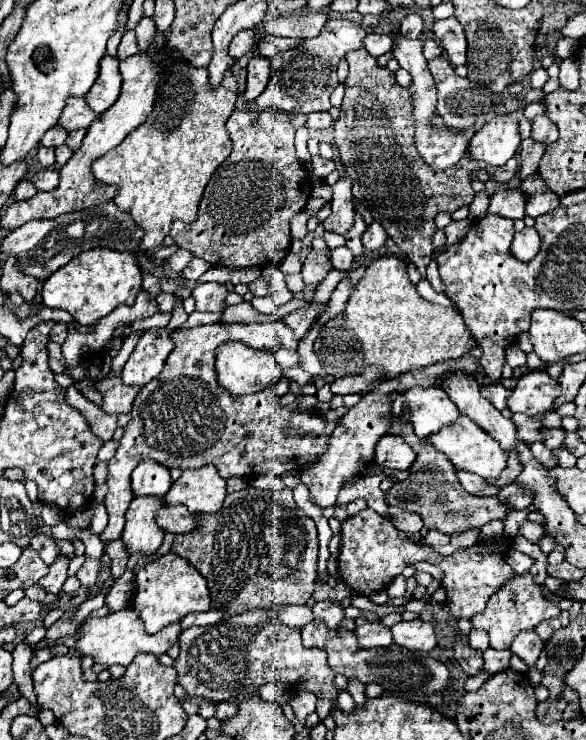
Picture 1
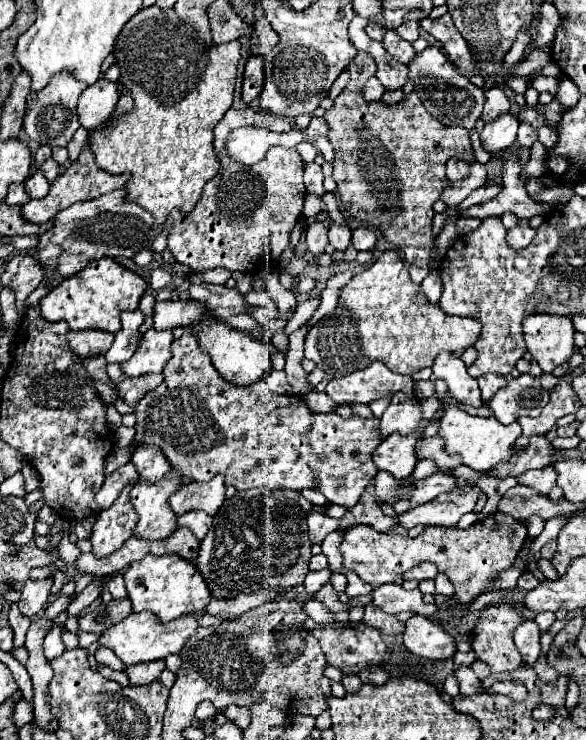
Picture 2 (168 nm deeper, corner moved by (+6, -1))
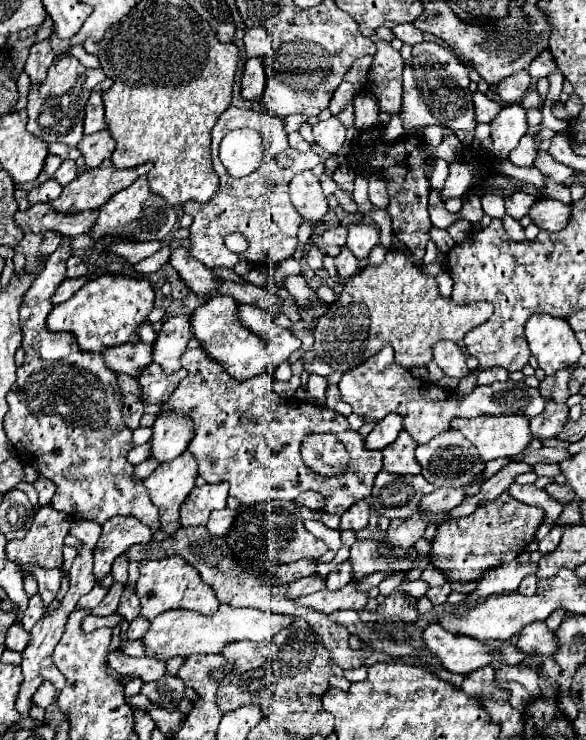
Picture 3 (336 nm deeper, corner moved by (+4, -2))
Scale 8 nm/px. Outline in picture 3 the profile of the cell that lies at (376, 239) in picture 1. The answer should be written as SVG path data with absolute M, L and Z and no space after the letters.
M351 224L349 226L349 236L347 236L347 248L353 252L357 260L363 260L369 256L371 248L379 244L379 230L375 226L361 226L361 224Z

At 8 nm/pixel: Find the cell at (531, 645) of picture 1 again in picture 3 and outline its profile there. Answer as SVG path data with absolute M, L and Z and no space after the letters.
M533 622L521 630L517 638L517 648L529 654L551 656L557 648L557 636L553 630L547 628L545 622Z

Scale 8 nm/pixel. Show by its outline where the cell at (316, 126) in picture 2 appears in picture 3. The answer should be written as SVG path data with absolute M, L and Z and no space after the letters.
M331 116L329 120L325 122L317 122L313 126L313 134L315 134L315 140L317 144L327 152L327 154L337 154L337 150L343 146L345 142L345 128L343 124Z

